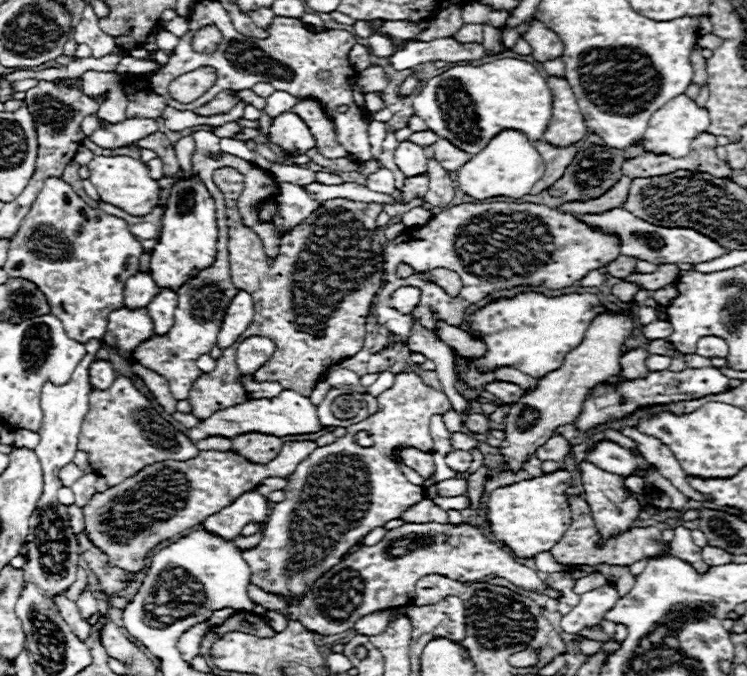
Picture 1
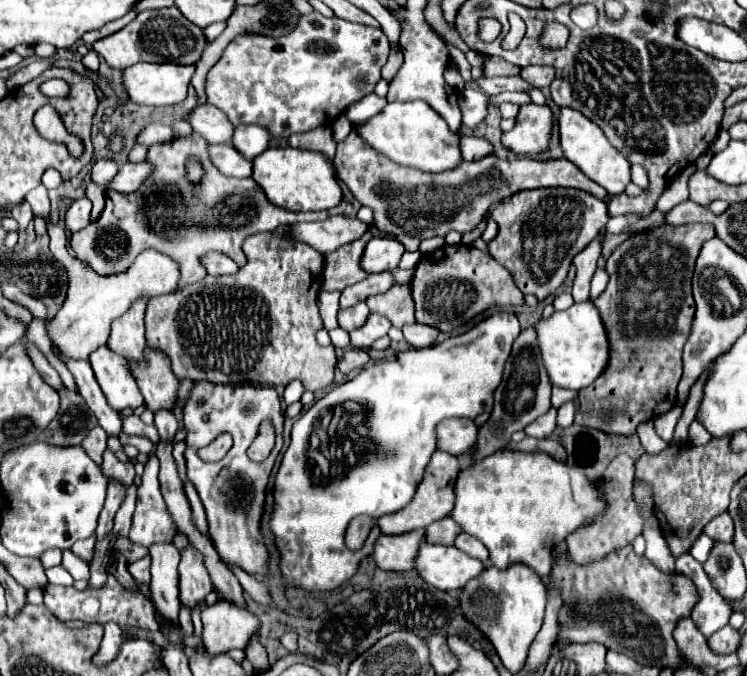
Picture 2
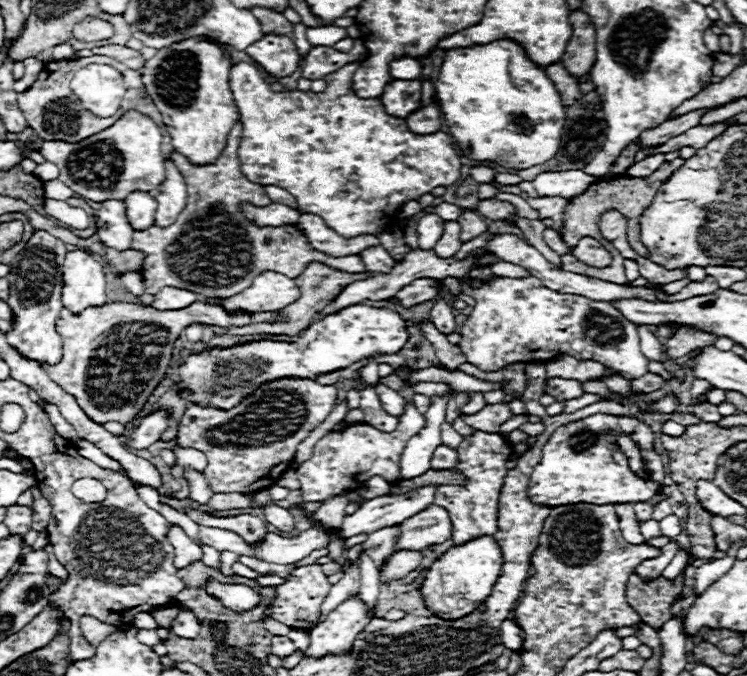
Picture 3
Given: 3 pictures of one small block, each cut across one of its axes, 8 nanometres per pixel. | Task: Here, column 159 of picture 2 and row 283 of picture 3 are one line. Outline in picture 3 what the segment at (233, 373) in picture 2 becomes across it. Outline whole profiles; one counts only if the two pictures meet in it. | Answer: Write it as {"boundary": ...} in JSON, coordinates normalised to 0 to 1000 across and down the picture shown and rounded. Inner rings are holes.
{"boundary":[[[415,391],[399,411],[394,411],[394,417],[402,426],[402,441],[394,450],[388,450],[380,459],[375,459],[378,464],[388,467],[388,476],[380,476],[380,479],[375,479],[375,476],[364,476],[364,479],[359,479],[359,476],[332,479],[332,482],[324,482],[324,485],[316,485],[316,494],[386,494],[386,497],[394,497],[394,494],[410,488],[420,476],[418,473],[420,464],[426,459],[431,459],[439,447],[444,447],[455,435],[458,426],[463,426],[466,420],[471,420],[477,414],[493,411],[493,408],[495,408],[493,402],[487,402],[487,405],[463,405],[463,402],[450,402],[450,399],[444,399],[444,396],[434,393],[434,391]]]}

